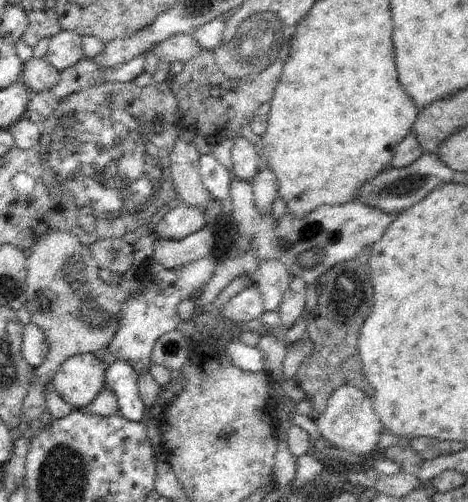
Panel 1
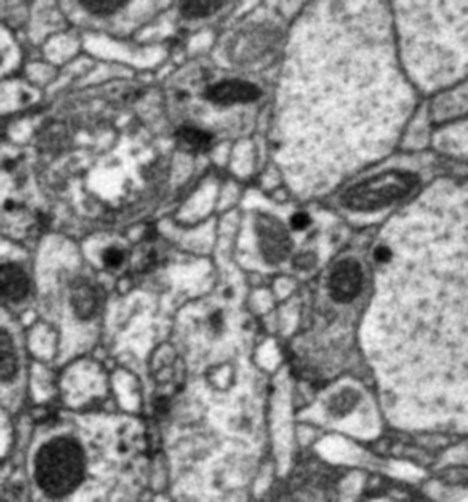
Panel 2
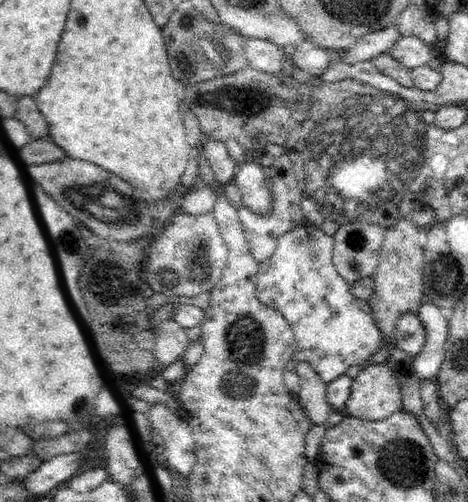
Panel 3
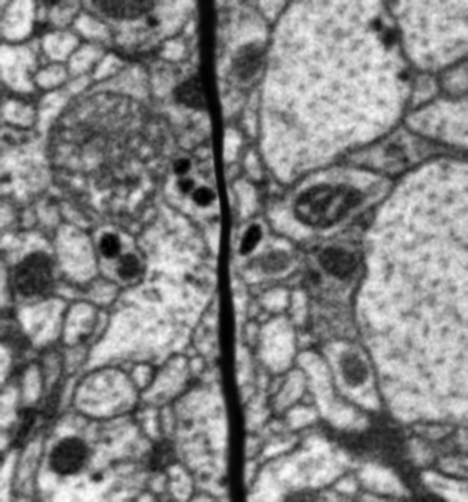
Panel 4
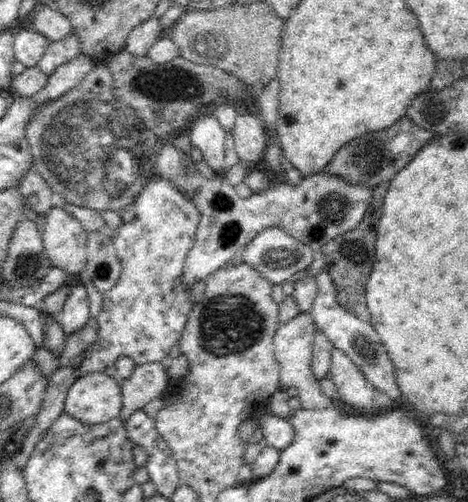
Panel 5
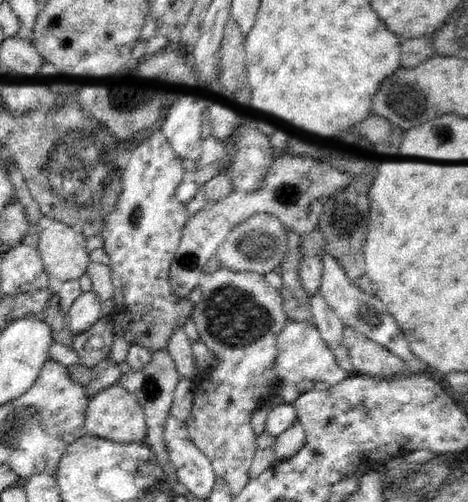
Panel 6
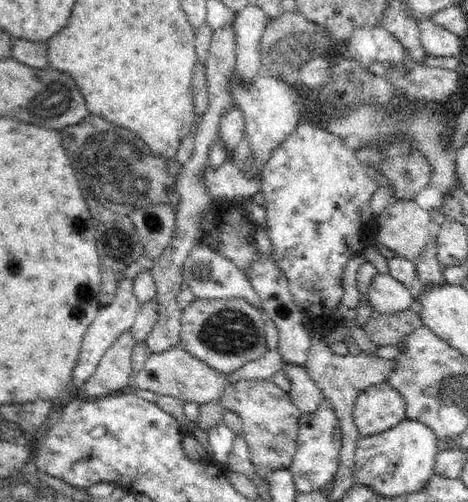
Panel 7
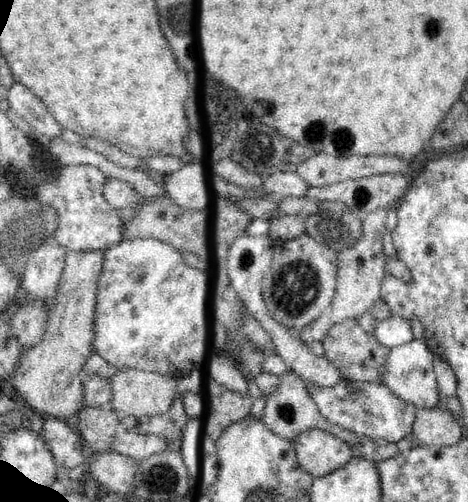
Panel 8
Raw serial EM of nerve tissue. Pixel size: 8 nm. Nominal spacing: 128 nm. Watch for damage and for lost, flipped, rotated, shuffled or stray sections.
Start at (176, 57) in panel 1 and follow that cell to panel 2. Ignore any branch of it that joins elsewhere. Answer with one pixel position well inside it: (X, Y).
(149, 58)

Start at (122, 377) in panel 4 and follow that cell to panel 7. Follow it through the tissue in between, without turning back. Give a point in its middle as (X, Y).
(378, 409)

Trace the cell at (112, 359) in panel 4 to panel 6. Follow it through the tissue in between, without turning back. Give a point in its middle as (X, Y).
(141, 230)

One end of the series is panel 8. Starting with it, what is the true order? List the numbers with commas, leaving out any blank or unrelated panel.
8, 7, 6, 5, 4, 3, 2, 1

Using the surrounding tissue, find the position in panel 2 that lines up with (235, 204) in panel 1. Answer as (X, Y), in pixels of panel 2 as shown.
(235, 204)

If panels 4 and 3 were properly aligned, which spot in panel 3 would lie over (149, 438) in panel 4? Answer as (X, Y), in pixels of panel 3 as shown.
(331, 448)

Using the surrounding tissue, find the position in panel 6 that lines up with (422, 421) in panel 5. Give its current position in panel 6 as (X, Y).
(441, 390)

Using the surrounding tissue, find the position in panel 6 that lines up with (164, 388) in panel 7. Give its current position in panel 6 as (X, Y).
(314, 371)

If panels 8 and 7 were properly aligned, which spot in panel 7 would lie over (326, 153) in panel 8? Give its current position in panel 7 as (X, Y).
(97, 302)

